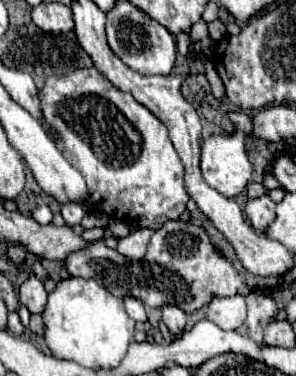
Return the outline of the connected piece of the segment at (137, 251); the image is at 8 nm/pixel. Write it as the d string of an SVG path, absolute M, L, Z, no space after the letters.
M139 227L139 229L131 231L127 237L119 239L117 251L129 259L141 259L147 253L147 245L149 245L151 235L153 235L153 229Z

